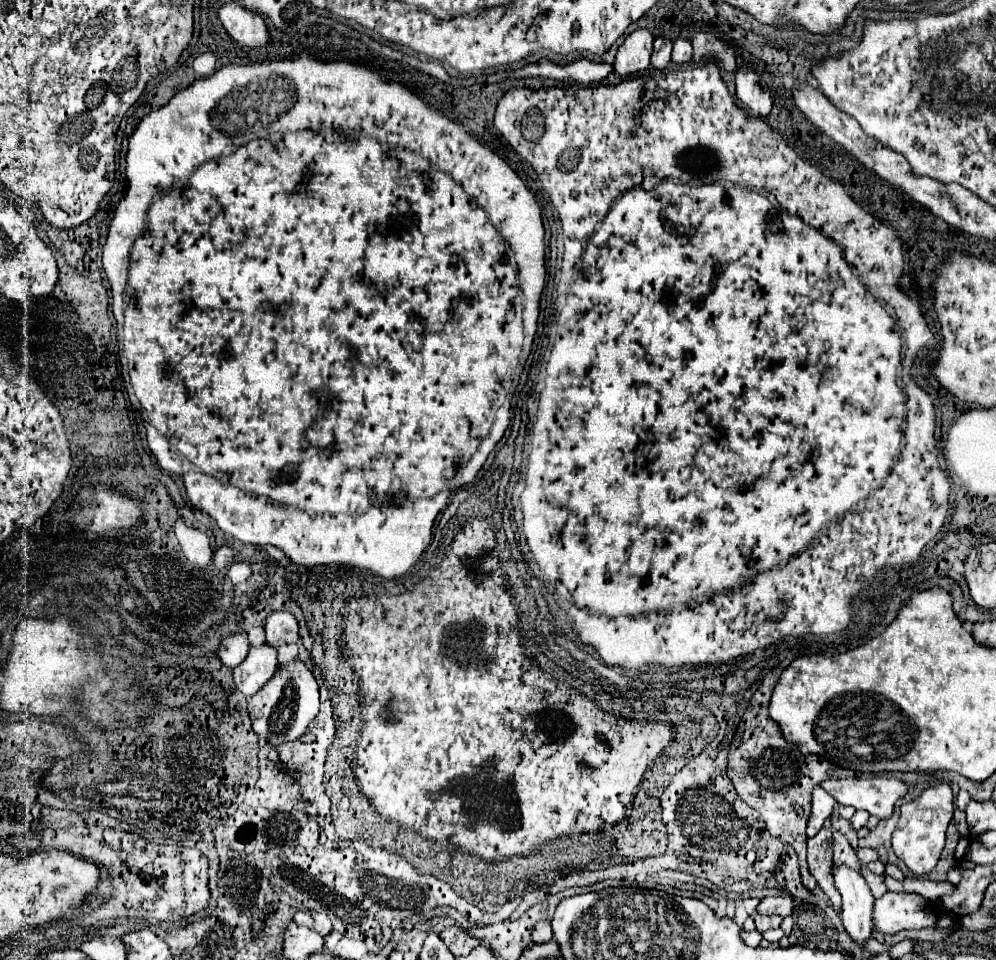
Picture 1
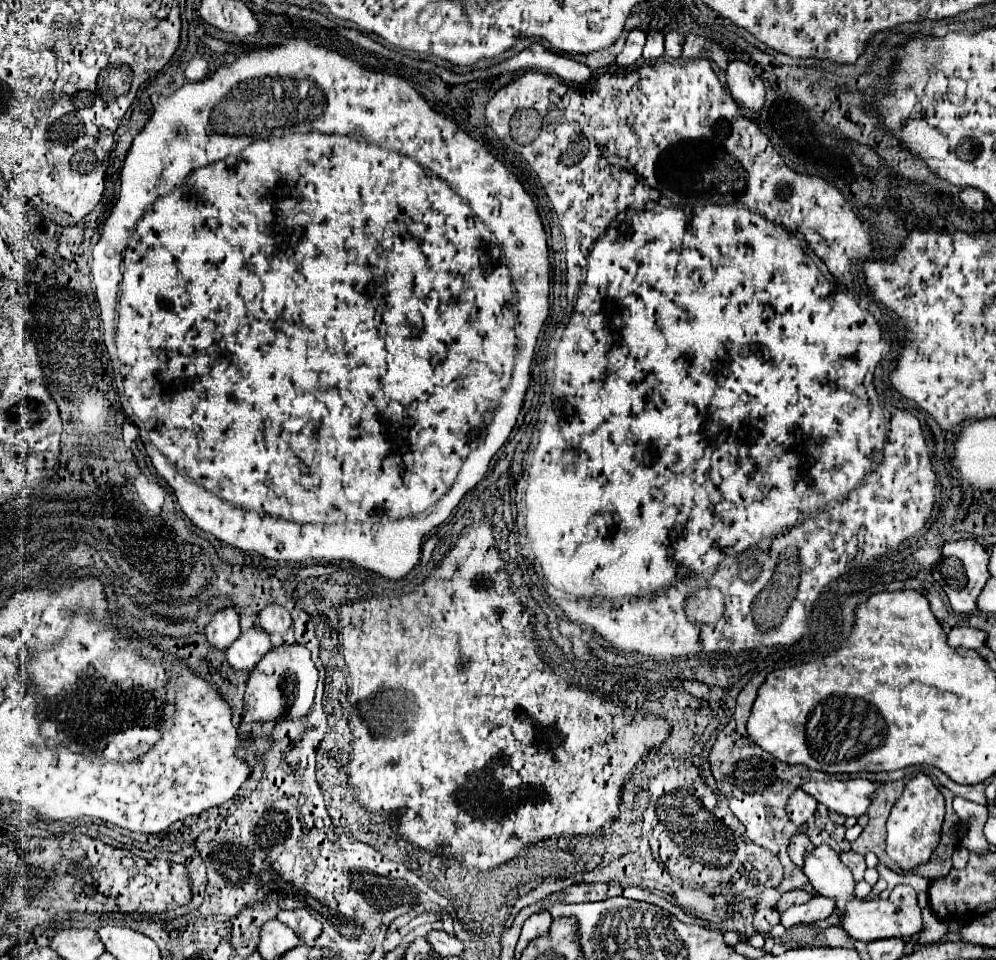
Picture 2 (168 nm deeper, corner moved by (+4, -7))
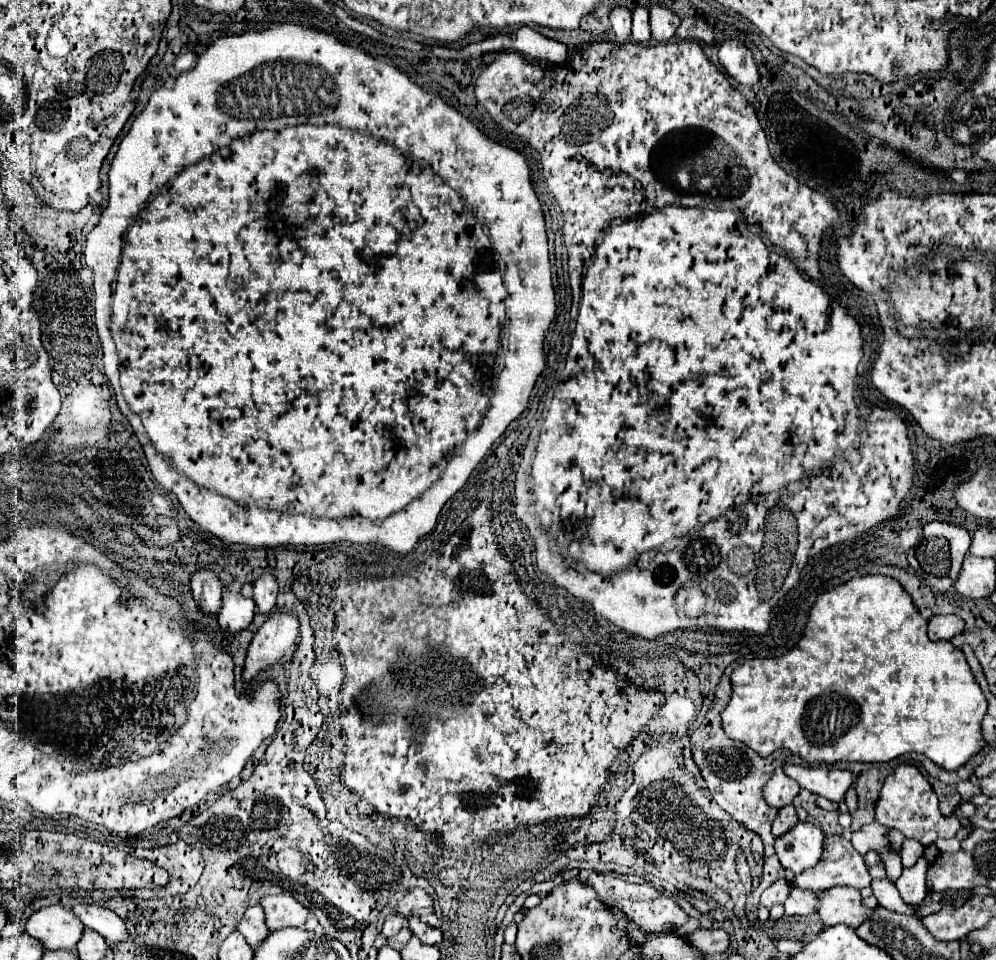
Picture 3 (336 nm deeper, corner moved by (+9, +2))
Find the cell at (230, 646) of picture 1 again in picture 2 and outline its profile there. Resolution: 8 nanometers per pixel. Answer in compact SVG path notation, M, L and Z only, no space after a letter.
M232 607L218 609L210 623L204 627L204 635L208 641L218 649L228 649L228 643L236 641L236 635L240 635L240 623L238 613Z

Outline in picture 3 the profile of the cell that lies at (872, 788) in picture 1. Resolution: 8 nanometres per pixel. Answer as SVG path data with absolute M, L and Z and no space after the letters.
M785 764L783 770L789 778L797 780L801 788L833 802L845 800L845 794L853 786L853 778L855 778L851 770L839 770L833 766L803 768L795 764Z

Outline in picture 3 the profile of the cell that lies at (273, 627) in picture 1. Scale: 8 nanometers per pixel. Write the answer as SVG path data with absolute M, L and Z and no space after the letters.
M263 574L253 584L253 600L257 604L259 614L271 614L277 600L277 582L273 574Z

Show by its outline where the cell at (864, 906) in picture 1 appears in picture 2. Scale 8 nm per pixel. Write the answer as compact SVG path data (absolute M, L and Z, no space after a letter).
M814 847L808 855L804 855L802 871L820 895L832 897L836 901L838 909L848 903L848 899L854 899L852 891L856 883L852 879L852 873L840 863L838 853L832 847Z

